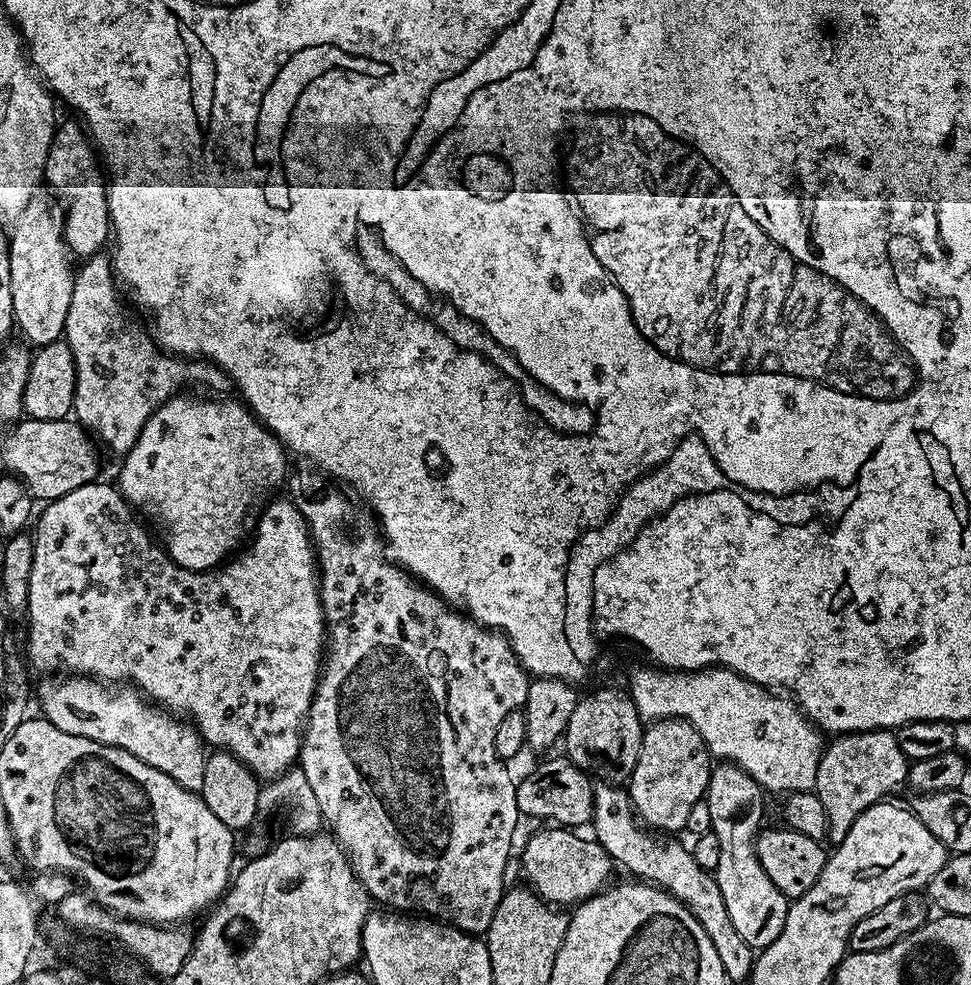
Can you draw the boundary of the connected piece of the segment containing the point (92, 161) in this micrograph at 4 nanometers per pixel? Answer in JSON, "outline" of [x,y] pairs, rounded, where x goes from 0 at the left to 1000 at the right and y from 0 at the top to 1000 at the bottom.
{"outline":[[[75,122],[55,133],[51,152],[45,157],[45,183],[58,190],[59,200],[66,199],[66,245],[71,257],[90,262],[102,257],[110,244],[112,247],[115,222],[111,220],[111,187],[101,155],[88,127]]]}

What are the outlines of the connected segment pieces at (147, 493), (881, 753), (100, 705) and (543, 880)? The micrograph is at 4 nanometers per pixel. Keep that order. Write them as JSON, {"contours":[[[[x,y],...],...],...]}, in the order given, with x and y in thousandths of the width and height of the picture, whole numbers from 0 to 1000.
{"contours":[[[[182,400],[178,402],[177,405],[170,408],[167,413],[162,414],[160,420],[152,425],[150,432],[146,437],[146,441],[142,443],[142,449],[140,449],[135,458],[127,464],[128,472],[124,475],[122,494],[124,496],[124,503],[136,513],[141,521],[147,522],[147,520],[149,520],[149,522],[165,535],[165,540],[169,543],[169,548],[167,547],[168,555],[178,571],[186,573],[192,579],[213,581],[221,578],[223,575],[230,574],[232,570],[261,543],[270,517],[281,507],[282,501],[280,501],[280,498],[292,487],[292,478],[297,475],[298,464],[295,462],[295,456],[292,452],[289,451],[288,446],[284,444],[278,436],[272,434],[272,431],[265,426],[264,421],[260,419],[260,415],[246,405],[243,405],[244,407],[235,406],[239,404],[205,406],[202,402],[189,401],[191,400]]],[[[905,739],[899,743],[875,743],[860,748],[857,756],[844,765],[839,806],[851,822],[854,858],[860,859],[871,851],[875,839],[896,818],[907,815],[926,796],[935,790],[936,772],[925,757],[922,742]]],[[[77,684],[59,690],[62,691],[45,703],[44,730],[60,737],[60,741],[68,741],[68,745],[134,761],[134,765],[138,765],[138,770],[146,770],[150,778],[159,778],[159,782],[175,786],[183,798],[203,806],[208,802],[215,764],[206,744],[197,734],[158,717],[136,696],[120,697],[124,699],[118,703],[115,699],[118,697],[108,696],[98,688]]],[[[560,839],[540,857],[536,877],[549,906],[570,920],[592,920],[607,914],[627,896],[632,874],[613,851],[600,853],[592,844],[580,839]]]]}

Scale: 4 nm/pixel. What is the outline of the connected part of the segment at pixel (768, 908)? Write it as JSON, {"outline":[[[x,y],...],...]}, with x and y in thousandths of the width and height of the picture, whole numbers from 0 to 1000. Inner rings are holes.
{"outline":[[[742,774],[734,779],[731,786],[727,811],[733,831],[732,845],[739,851],[739,879],[735,888],[739,895],[739,904],[744,904],[744,916],[748,916],[748,924],[752,928],[752,936],[756,936],[756,944],[760,944],[760,948],[764,948],[766,955],[777,964],[786,964],[793,960],[793,956],[797,956],[797,952],[801,952],[801,948],[805,948],[814,917],[812,911],[805,908],[805,904],[801,904],[801,899],[793,895],[793,887],[785,883],[779,866],[778,852],[783,848],[788,836],[786,832],[789,805],[761,776]]]}

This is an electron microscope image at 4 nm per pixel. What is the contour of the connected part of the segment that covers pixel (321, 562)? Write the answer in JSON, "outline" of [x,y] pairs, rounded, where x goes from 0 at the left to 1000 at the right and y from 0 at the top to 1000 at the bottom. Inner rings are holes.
{"outline":[[[317,495],[303,504],[304,514],[317,532],[317,543],[321,545],[323,553],[330,591],[330,613],[334,616],[337,646],[336,665],[332,670],[330,689],[325,692],[325,708],[321,710],[309,752],[307,780],[314,784],[319,800],[327,810],[337,844],[354,862],[359,881],[386,917],[388,914],[400,921],[396,923],[412,928],[436,928],[464,938],[474,946],[498,948],[521,905],[519,884],[523,881],[523,868],[527,865],[531,836],[537,836],[538,832],[531,809],[532,793],[527,792],[523,785],[524,777],[512,768],[509,749],[513,745],[517,729],[539,720],[546,686],[531,669],[531,661],[520,645],[490,632],[401,568],[398,563],[398,549],[386,523],[374,511],[366,512],[357,504],[359,501],[354,499],[349,499],[346,495]]]}

